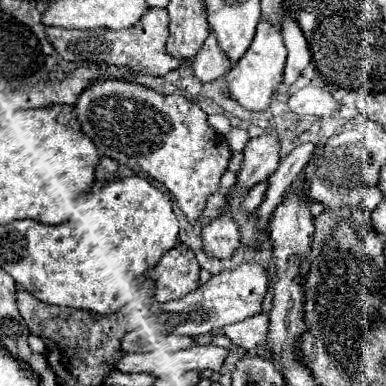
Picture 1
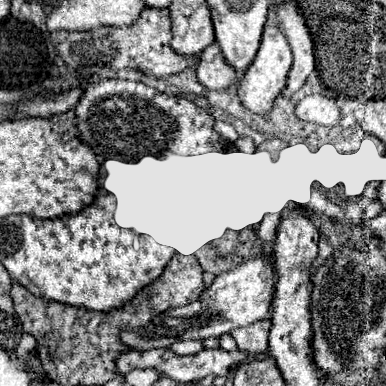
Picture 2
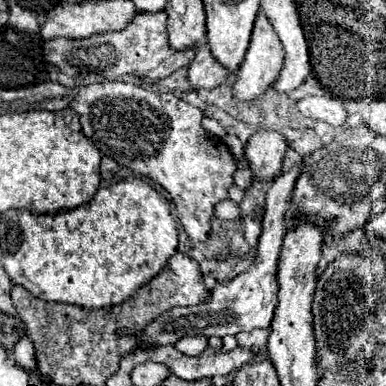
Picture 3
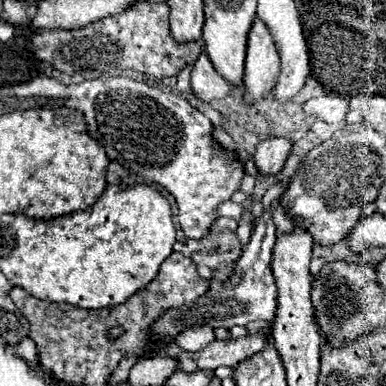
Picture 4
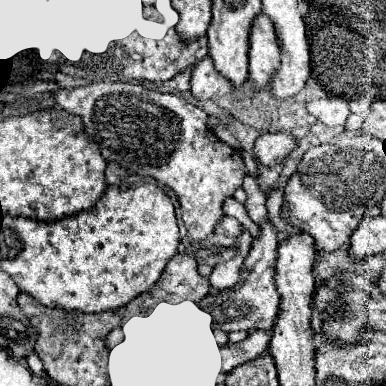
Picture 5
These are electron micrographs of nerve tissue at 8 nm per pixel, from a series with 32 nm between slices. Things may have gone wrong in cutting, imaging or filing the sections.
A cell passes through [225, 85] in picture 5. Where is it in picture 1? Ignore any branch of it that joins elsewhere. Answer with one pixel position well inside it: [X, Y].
[210, 65]

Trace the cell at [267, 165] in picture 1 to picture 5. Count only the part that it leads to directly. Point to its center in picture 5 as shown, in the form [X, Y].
[271, 149]

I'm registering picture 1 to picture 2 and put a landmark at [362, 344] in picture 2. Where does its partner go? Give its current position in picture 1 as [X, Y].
[360, 343]

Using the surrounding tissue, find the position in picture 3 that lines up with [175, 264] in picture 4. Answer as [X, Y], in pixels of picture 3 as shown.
[180, 266]

